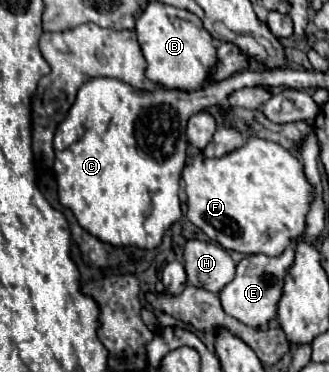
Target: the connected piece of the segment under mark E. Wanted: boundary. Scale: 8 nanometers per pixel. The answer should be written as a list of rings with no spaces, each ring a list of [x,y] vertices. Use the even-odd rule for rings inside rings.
[[[294,247],[286,249],[278,257],[268,255],[248,255],[236,267],[236,277],[220,291],[220,301],[224,311],[248,327],[262,327],[276,315],[276,305],[282,295],[282,279],[292,265]]]

